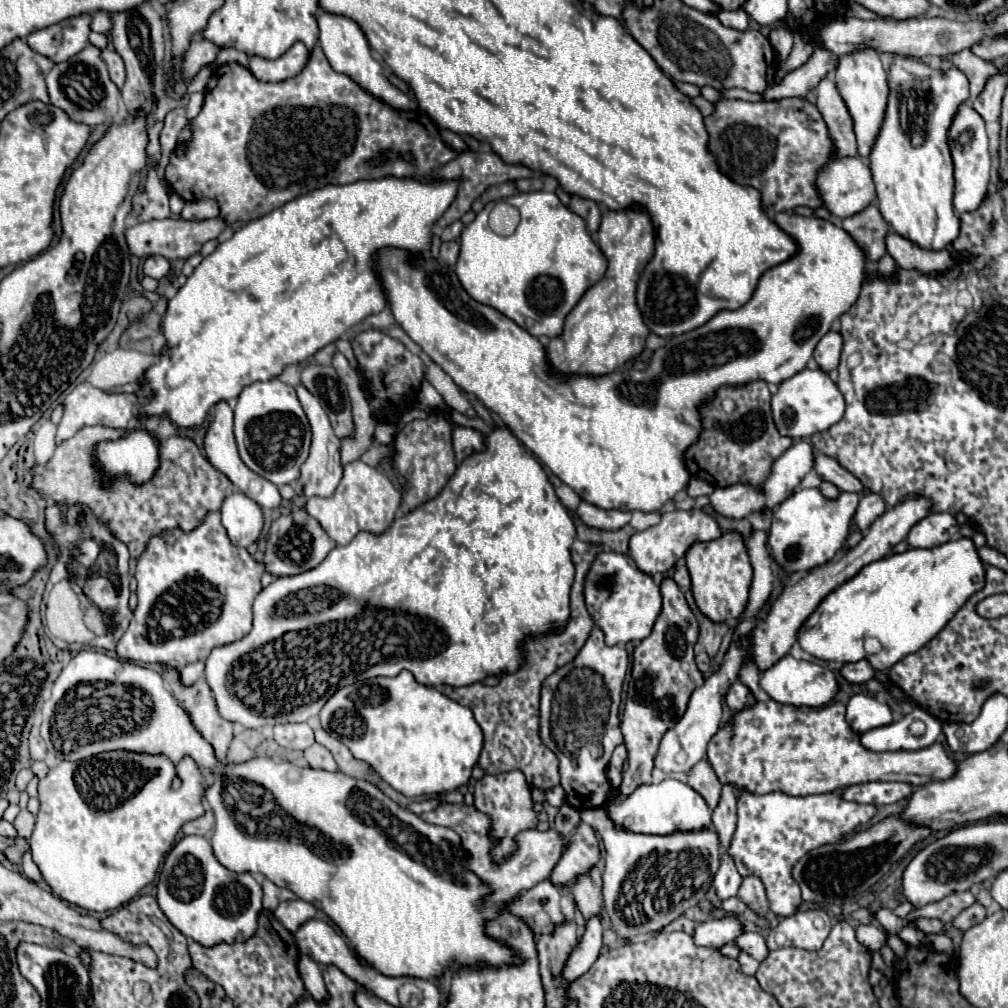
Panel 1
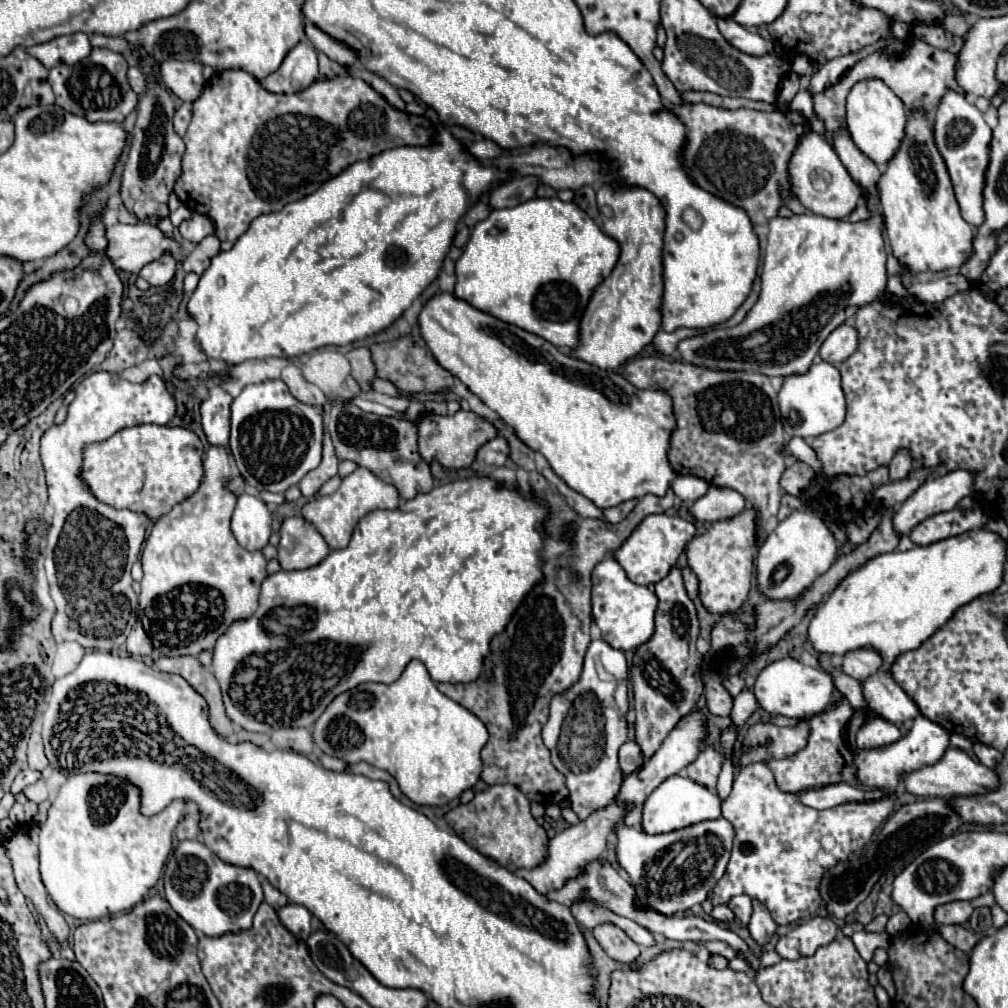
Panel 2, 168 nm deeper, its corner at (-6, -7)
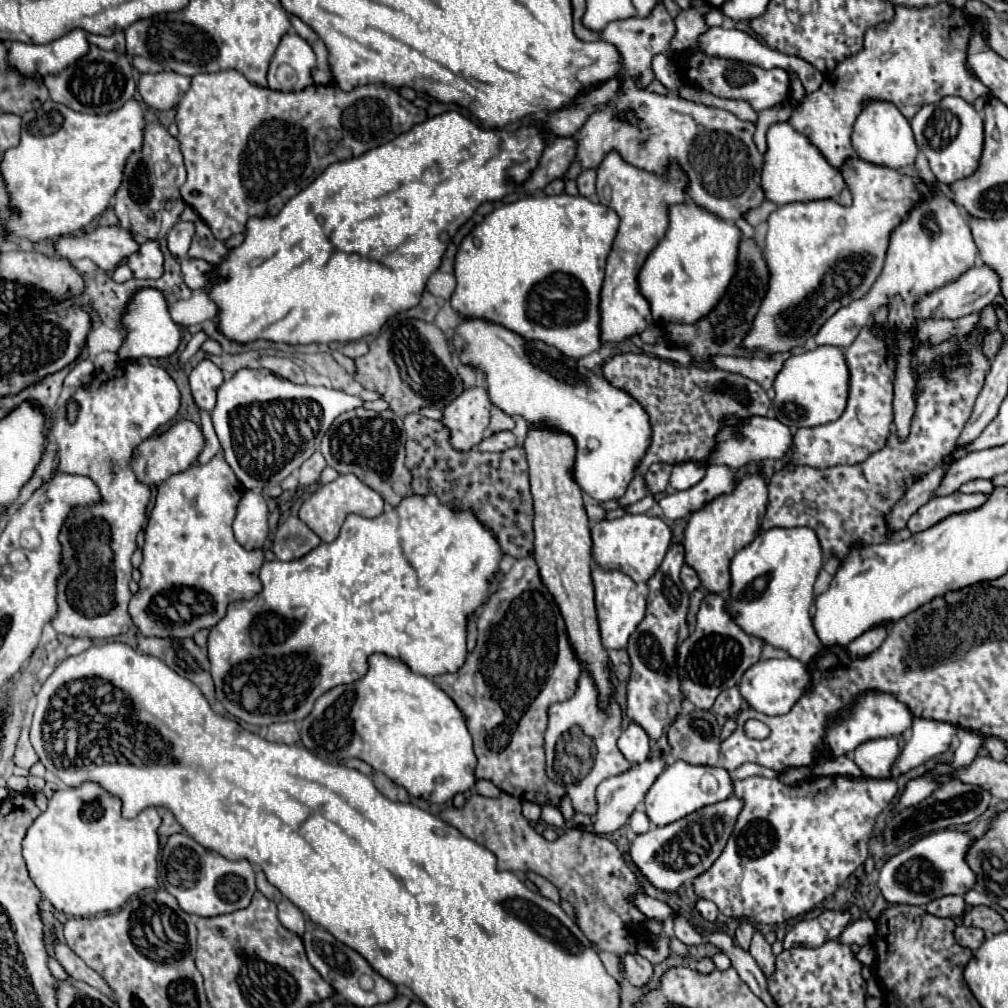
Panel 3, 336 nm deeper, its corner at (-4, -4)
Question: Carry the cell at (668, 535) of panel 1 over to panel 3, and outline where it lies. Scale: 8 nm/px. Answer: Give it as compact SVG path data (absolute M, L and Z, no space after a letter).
M624 514L616 520L600 520L590 532L596 564L602 568L618 568L634 582L648 582L672 544L672 528L662 518L648 514Z

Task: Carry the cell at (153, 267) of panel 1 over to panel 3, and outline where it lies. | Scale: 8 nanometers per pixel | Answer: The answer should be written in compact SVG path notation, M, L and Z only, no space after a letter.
M144 242L140 250L128 258L128 266L136 278L160 278L164 274L164 254L160 250L160 242Z

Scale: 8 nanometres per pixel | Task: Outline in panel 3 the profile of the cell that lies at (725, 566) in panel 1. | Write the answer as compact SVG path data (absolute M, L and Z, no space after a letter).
M752 474L752 476L742 476L732 494L718 496L716 500L712 500L702 510L698 510L690 516L690 522L684 532L686 564L696 570L696 574L702 582L702 588L706 588L708 592L716 592L716 594L726 592L730 588L730 582L732 582L730 580L730 562L736 556L736 552L746 548L756 538L756 534L760 530L760 514L762 514L762 510L766 510L766 504L768 504L768 488L764 484L764 478L762 478L762 474Z

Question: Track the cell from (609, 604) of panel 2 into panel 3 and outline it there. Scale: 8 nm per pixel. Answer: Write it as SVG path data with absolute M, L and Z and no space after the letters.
M594 566L592 582L594 582L594 592L596 592L596 612L598 612L602 644L608 650L624 648L628 644L630 634L638 628L640 620L644 620L646 598L638 594L636 582L620 570L606 570L606 568Z

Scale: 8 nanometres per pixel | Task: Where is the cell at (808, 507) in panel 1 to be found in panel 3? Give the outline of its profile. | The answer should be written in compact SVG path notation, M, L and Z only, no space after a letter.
M772 528L760 532L754 542L732 560L728 610L744 632L760 636L764 642L788 650L792 658L808 664L816 652L824 652L826 648L810 620L812 590L822 566L824 556L820 540L812 528Z

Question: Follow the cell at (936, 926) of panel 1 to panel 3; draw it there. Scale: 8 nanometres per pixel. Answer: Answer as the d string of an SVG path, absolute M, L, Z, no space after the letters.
M956 926L954 930L954 936L956 936L956 942L964 948L970 948L972 952L982 944L984 940L984 932L980 928L968 928L968 926Z

